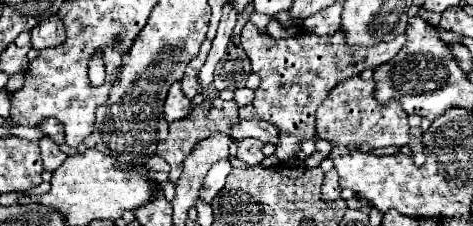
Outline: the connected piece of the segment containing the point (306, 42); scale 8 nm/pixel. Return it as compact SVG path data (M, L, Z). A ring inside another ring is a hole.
M252 22L244 24L240 34L240 44L250 58L252 72L260 76L260 86L254 90L254 100L240 108L242 120L266 120L278 128L278 144L276 158L280 162L292 160L296 150L300 148L302 138L312 138L316 128L314 112L328 96L328 92L346 78L358 76L366 68L376 68L388 60L392 60L398 50L404 46L406 36L398 36L388 44L378 44L374 48L350 48L342 40L342 32L334 36L308 36L308 32L300 32L294 38L276 40L266 32L258 30Z

